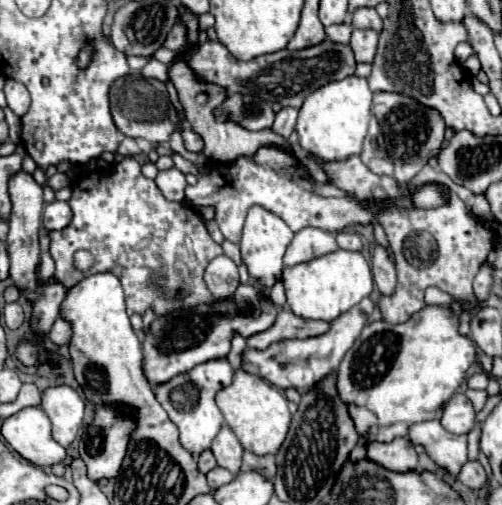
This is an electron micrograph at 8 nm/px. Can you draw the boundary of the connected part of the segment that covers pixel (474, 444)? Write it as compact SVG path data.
M477 422L475 428L467 434L469 436L469 460L475 460L477 458L477 452L479 452L479 436L481 436L481 424Z

